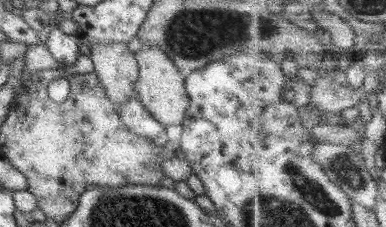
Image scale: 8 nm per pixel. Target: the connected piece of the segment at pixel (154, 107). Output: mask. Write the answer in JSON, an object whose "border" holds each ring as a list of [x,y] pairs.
{"border":[[[157,46],[141,47],[134,56],[138,63],[138,76],[133,85],[141,105],[163,125],[181,123],[189,106],[189,99],[185,94],[184,74]]]}

